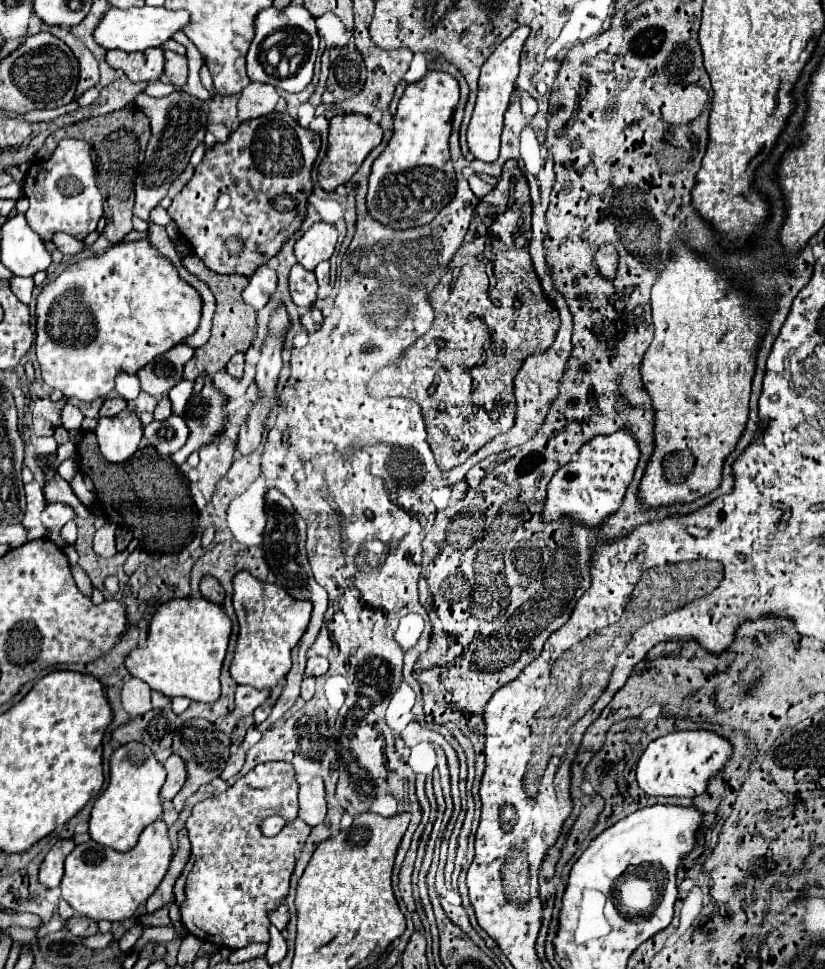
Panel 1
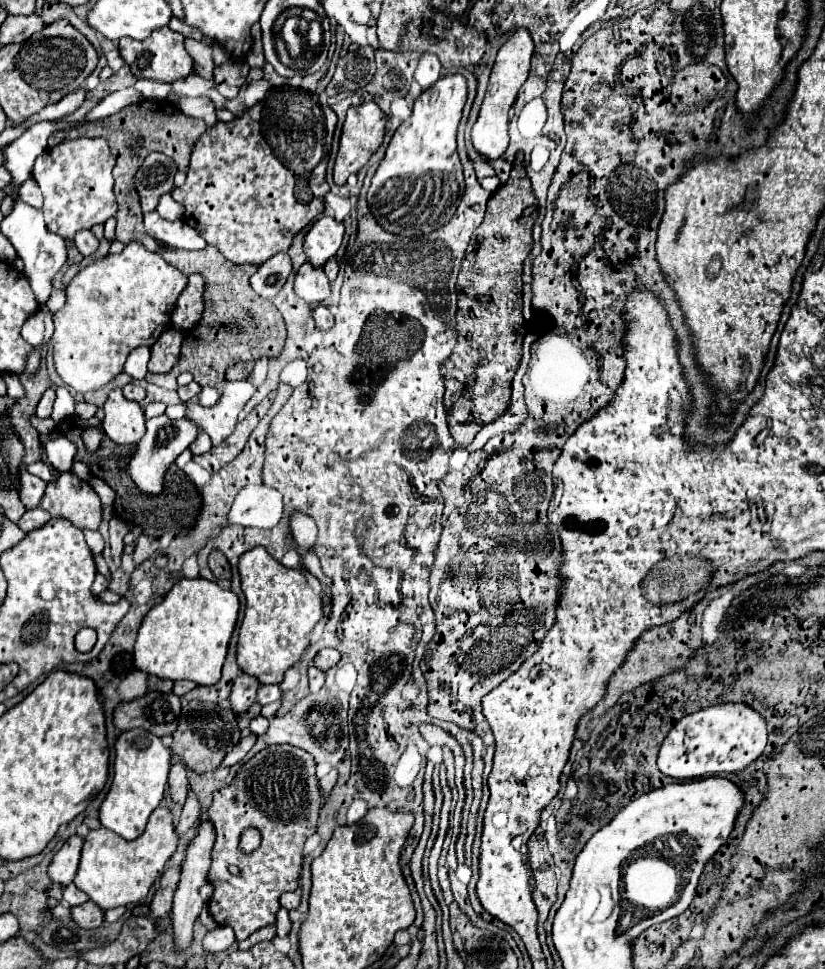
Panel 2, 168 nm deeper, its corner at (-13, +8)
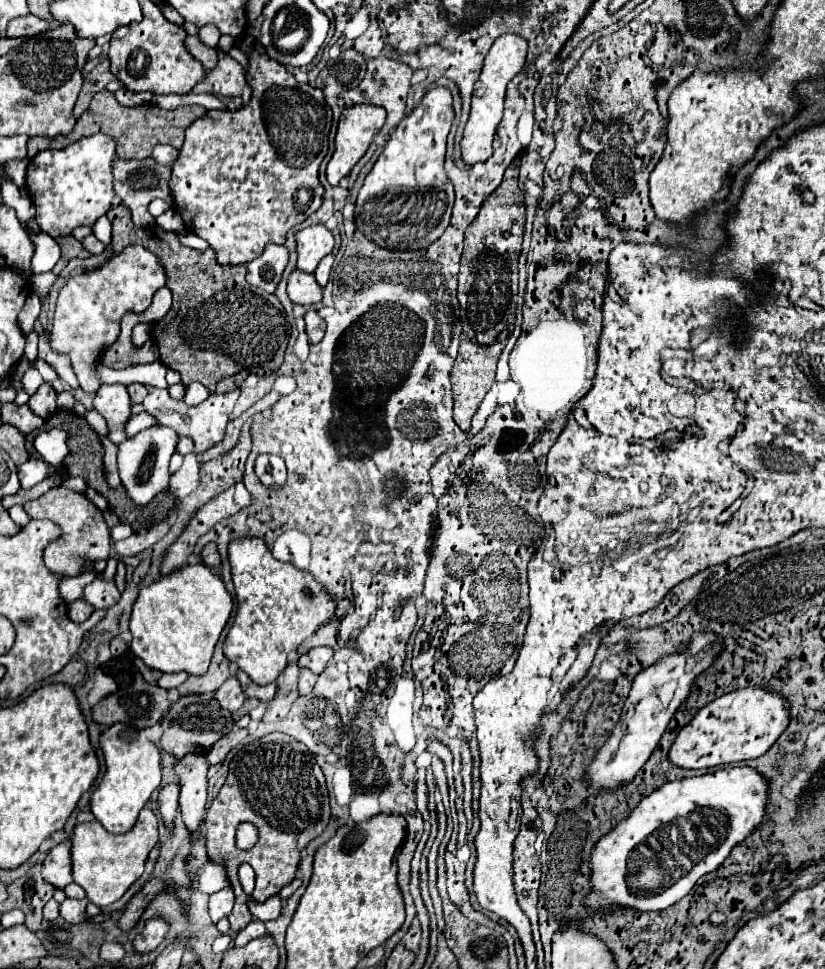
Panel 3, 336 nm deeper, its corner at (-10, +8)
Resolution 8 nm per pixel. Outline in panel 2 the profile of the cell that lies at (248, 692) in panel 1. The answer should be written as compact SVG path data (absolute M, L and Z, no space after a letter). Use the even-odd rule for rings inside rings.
M238 674L238 678L234 680L234 686L232 686L232 692L230 692L230 704L232 704L232 710L234 712L246 712L252 704L254 704L254 698L256 698L256 690L258 690L260 682L248 674Z

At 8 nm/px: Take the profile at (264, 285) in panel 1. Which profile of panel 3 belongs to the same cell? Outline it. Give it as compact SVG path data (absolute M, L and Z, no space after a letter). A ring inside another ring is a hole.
M267 246L267 250L247 264L247 282L269 294L275 292L287 266L289 252L285 246Z

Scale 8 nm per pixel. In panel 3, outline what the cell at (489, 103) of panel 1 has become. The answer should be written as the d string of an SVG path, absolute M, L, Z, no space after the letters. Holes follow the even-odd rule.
M517 34L499 36L493 42L491 50L487 52L481 76L475 84L473 102L471 102L471 116L469 116L469 122L465 126L463 140L461 140L461 154L463 154L465 164L473 166L475 162L487 162L493 156L493 138L495 138L495 130L497 130L501 116L503 116L505 90L507 90L507 84L513 80L513 76L523 70L525 58L527 58L527 40L517 36Z

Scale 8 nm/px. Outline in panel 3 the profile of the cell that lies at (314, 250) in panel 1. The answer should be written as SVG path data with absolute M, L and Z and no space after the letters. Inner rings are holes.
M323 224L307 226L299 230L295 238L297 238L297 254L299 254L297 268L305 272L313 272L315 266L321 262L321 258L331 254L335 246L333 234Z

